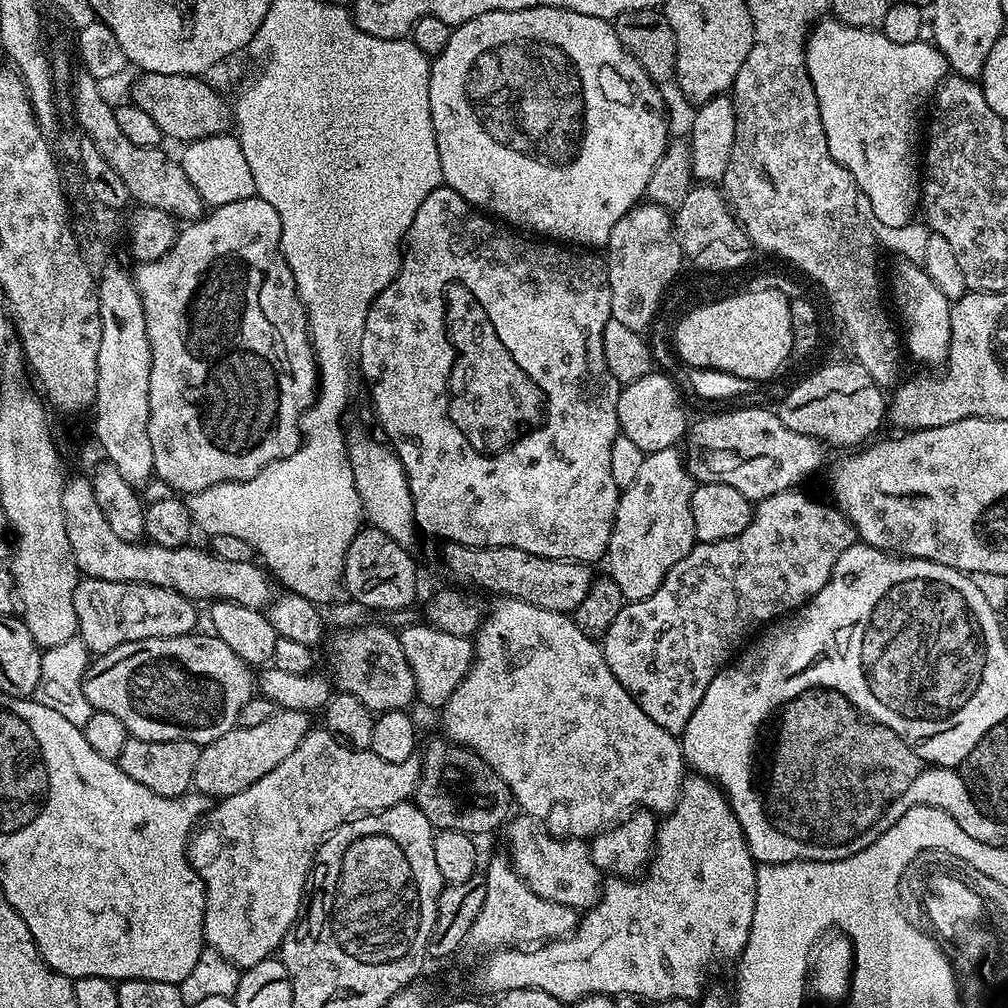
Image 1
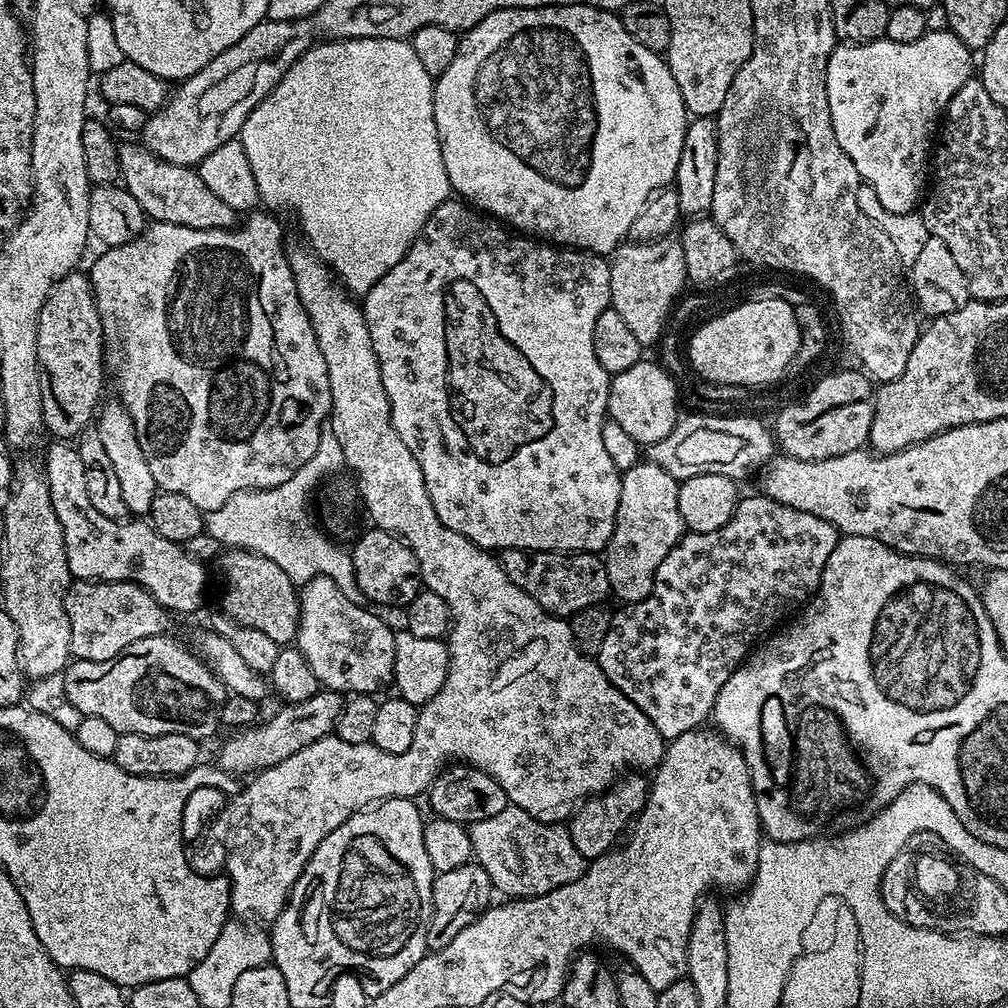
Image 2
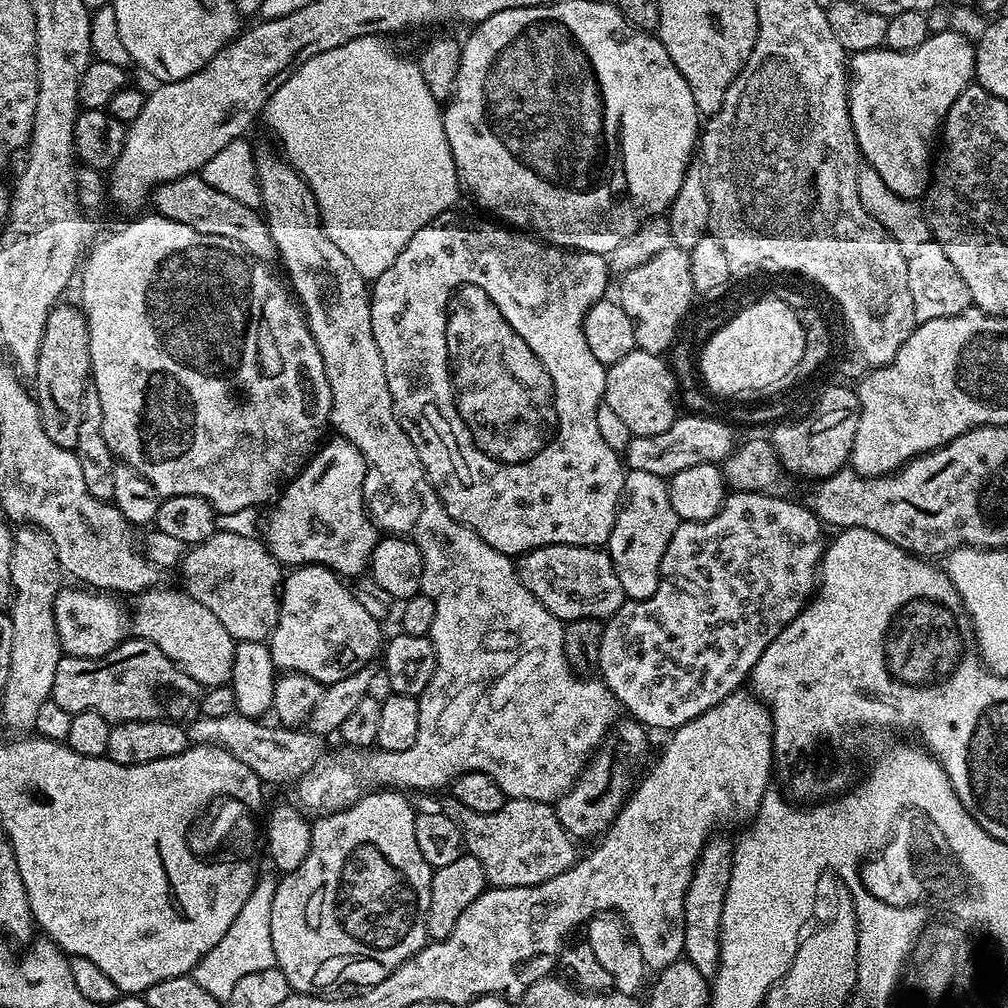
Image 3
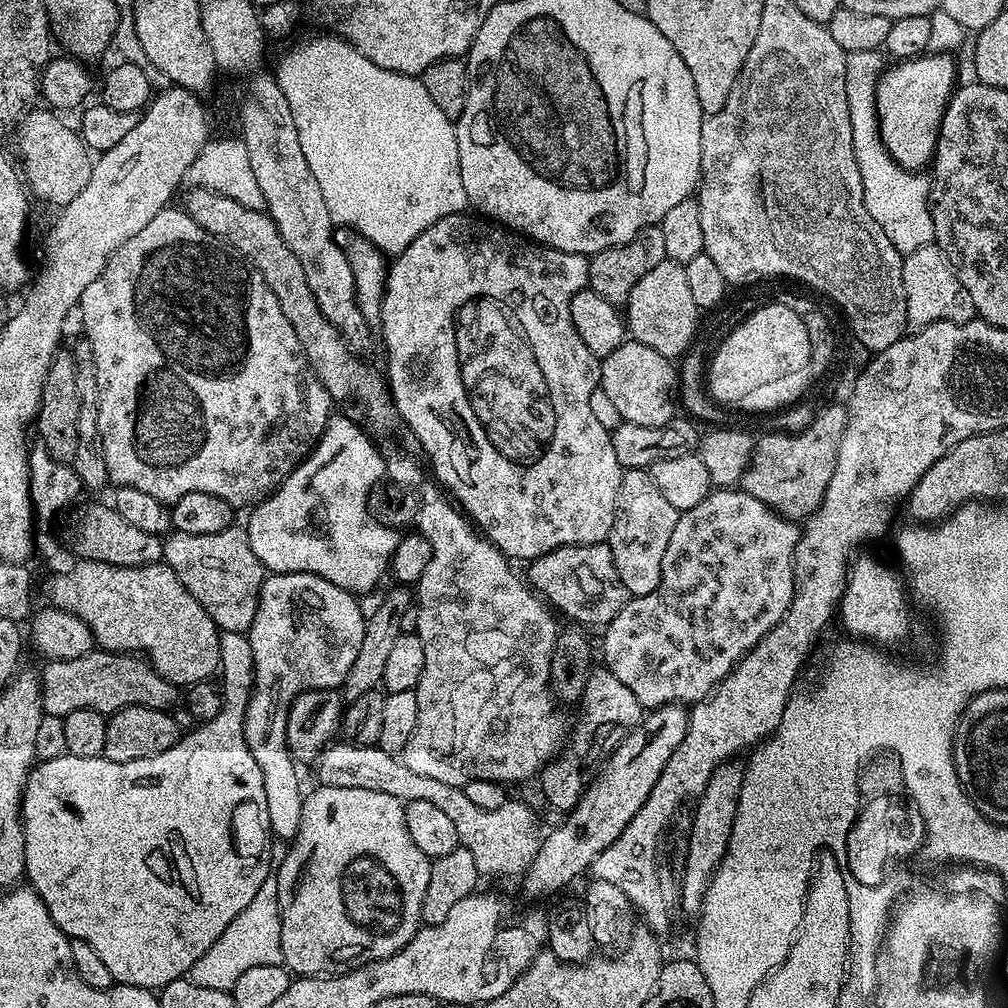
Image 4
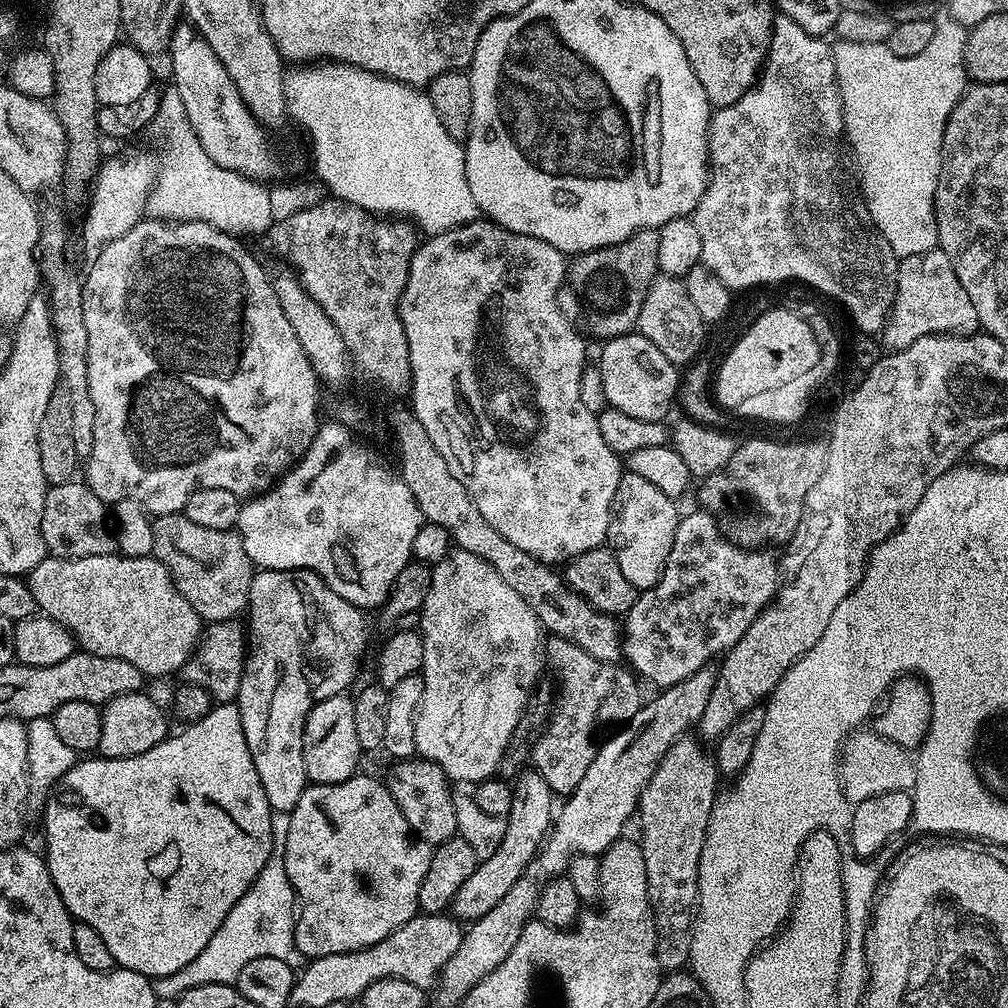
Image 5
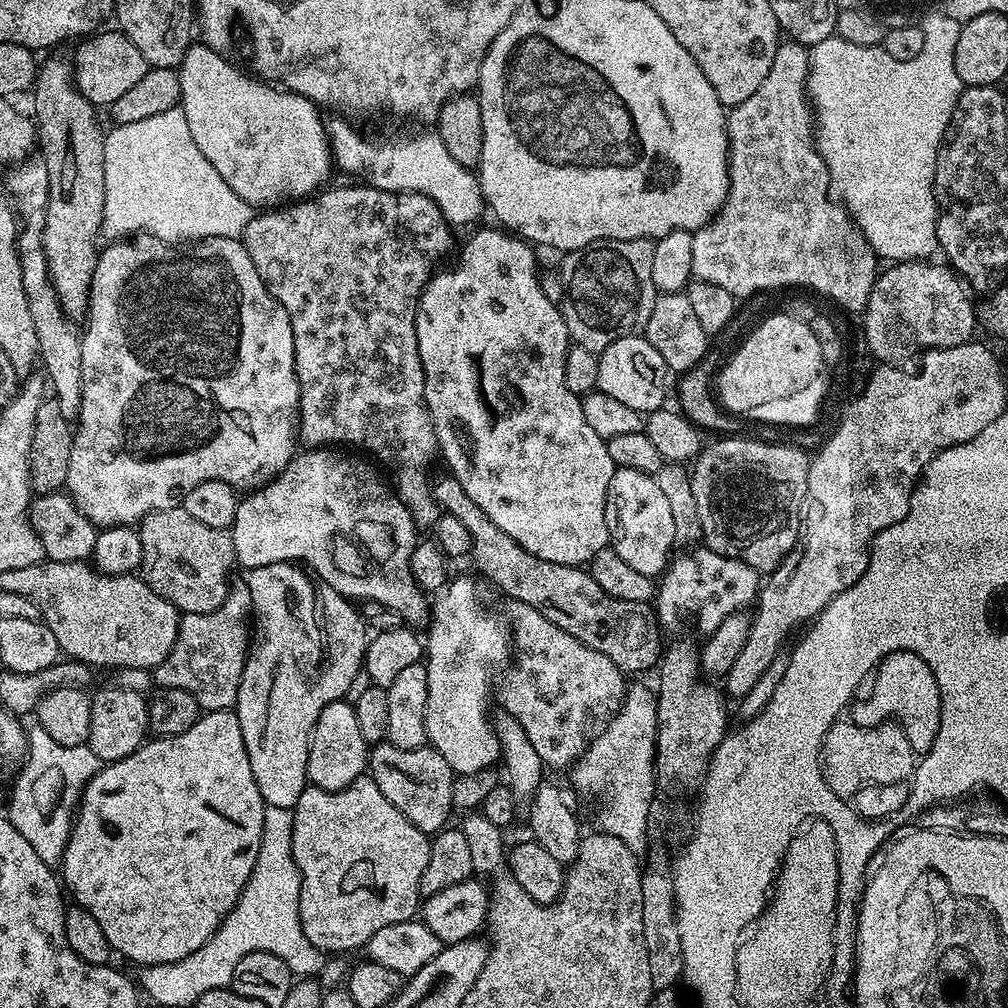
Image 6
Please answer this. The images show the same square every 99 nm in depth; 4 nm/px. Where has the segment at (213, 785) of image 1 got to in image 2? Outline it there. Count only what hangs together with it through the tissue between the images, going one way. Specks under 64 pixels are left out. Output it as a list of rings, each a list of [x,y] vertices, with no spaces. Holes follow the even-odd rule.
[[[325,691],[321,704],[316,696],[306,698],[306,702],[285,703],[268,721],[257,723],[251,728],[236,730],[220,748],[219,767],[229,774],[248,772],[259,774],[264,769],[290,758],[290,754],[298,754],[298,750],[306,750],[310,742],[318,742],[322,738],[333,735],[338,714],[342,714],[345,697],[338,692]]]

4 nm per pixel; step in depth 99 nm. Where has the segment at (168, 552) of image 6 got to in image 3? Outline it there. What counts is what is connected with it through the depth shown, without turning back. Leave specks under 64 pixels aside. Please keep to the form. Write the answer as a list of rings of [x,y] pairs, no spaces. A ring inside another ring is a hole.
[[[218,530],[210,538],[206,538],[206,542],[191,545],[185,551],[182,561],[183,568],[183,587],[195,600],[202,602],[202,606],[206,606],[206,610],[215,614],[218,622],[222,622],[222,626],[226,626],[226,631],[231,634],[233,640],[258,642],[259,640],[267,641],[271,637],[280,617],[282,566],[273,558],[263,539]]]

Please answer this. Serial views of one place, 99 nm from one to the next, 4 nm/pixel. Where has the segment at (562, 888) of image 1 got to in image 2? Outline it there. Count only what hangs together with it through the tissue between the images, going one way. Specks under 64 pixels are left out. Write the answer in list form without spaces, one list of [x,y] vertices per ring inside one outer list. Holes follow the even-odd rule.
[[[509,804],[498,814],[482,818],[482,822],[474,822],[468,828],[475,863],[490,874],[490,882],[497,893],[505,892],[503,895],[508,898],[541,896],[584,874],[586,861],[578,854],[567,827],[544,822],[541,817]]]

